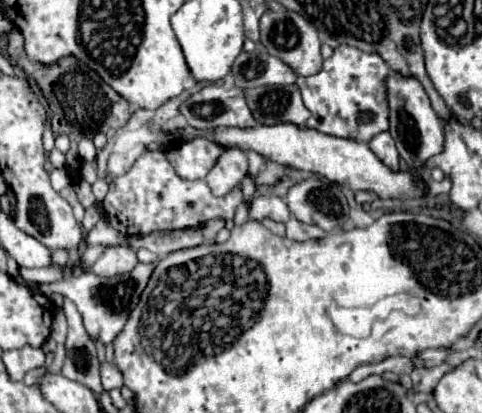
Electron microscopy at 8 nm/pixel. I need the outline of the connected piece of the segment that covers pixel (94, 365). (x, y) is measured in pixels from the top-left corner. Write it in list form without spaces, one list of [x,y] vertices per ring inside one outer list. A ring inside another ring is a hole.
[[[65,299],[63,311],[67,315],[69,333],[65,341],[67,353],[65,353],[61,375],[89,387],[95,395],[101,395],[105,389],[101,385],[101,363],[97,359],[95,341],[85,331],[83,319],[71,299]]]

